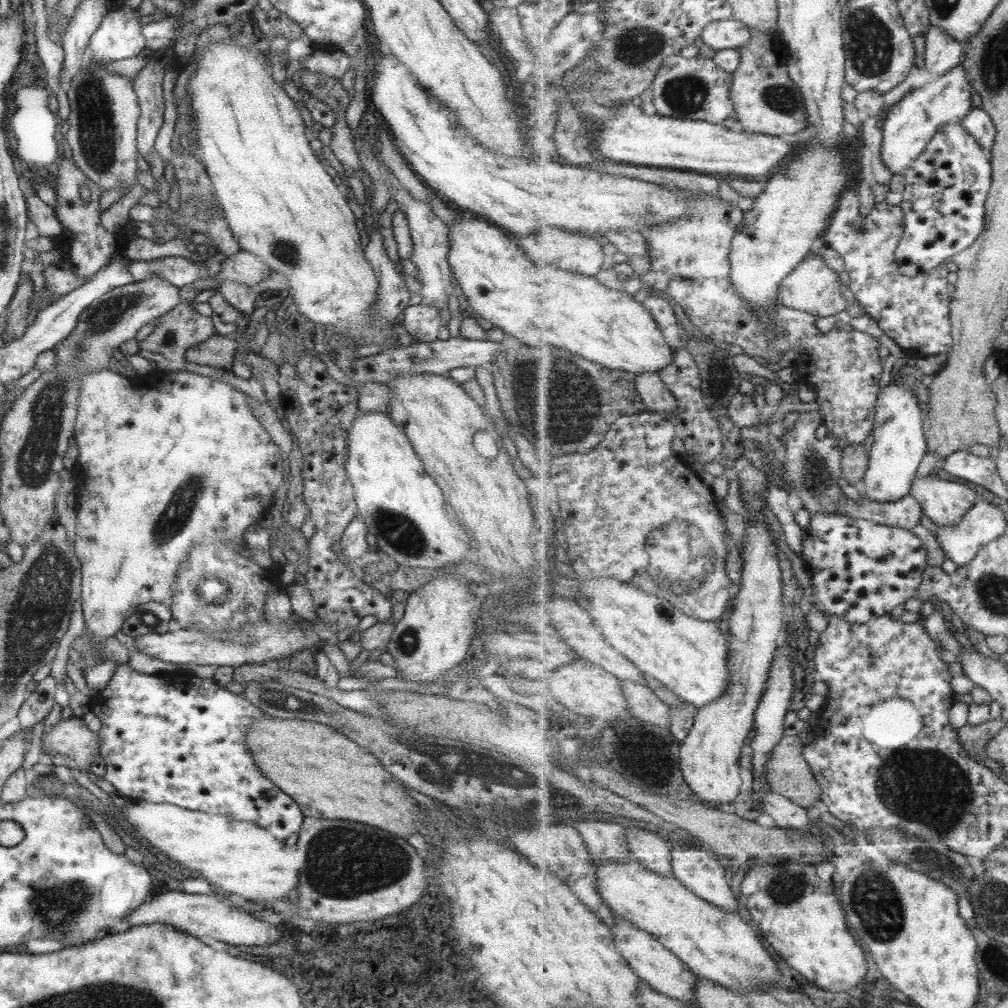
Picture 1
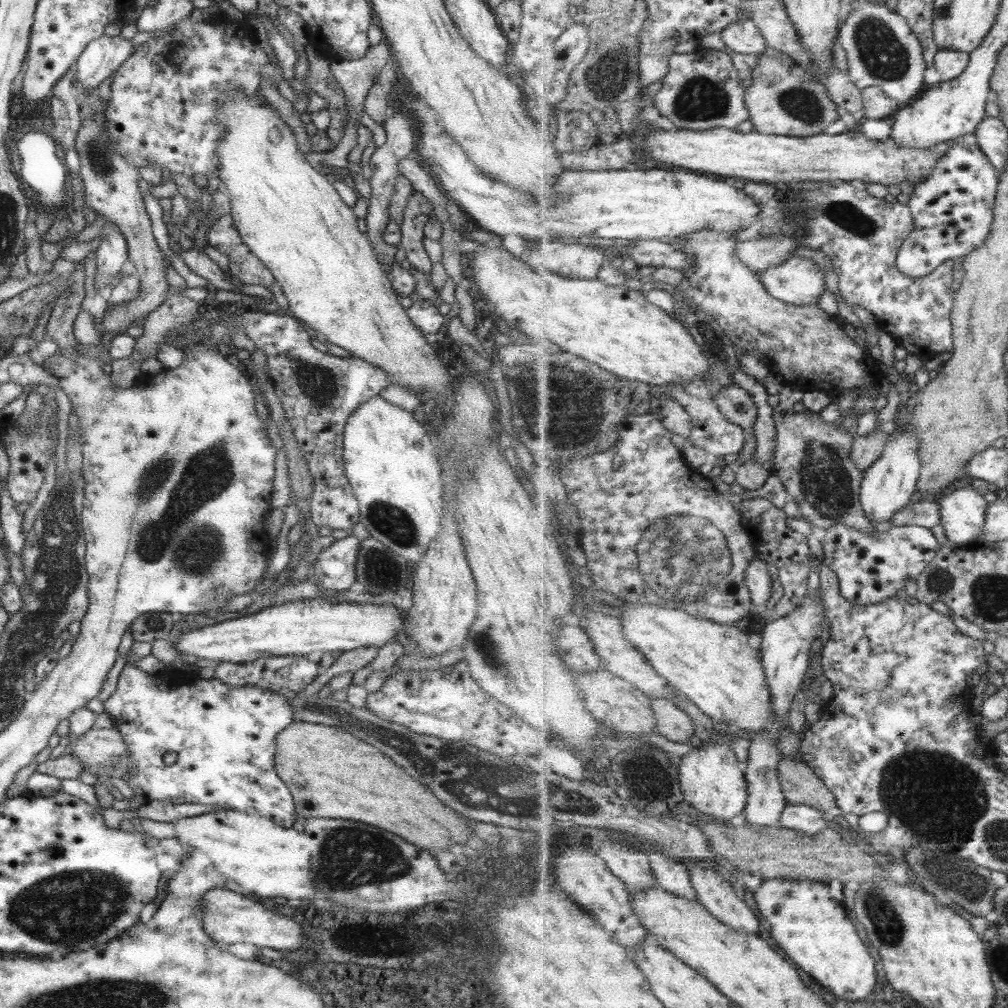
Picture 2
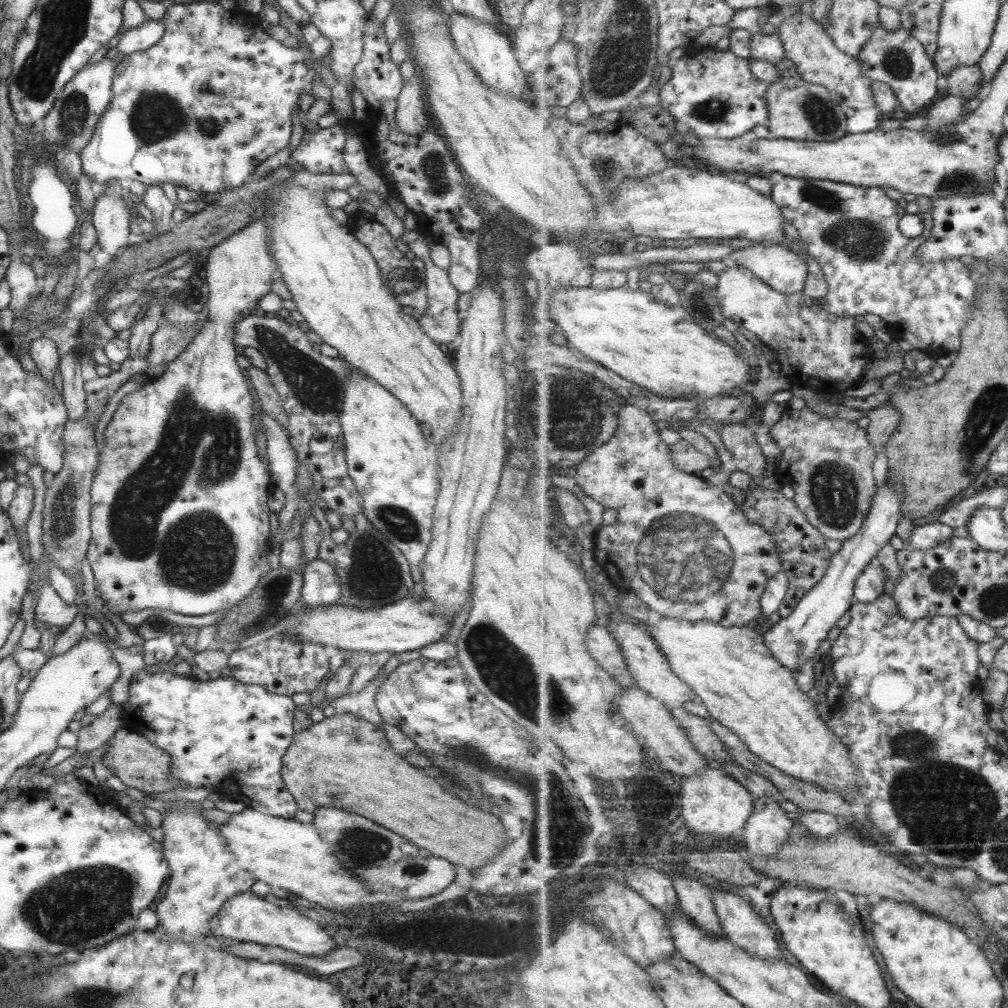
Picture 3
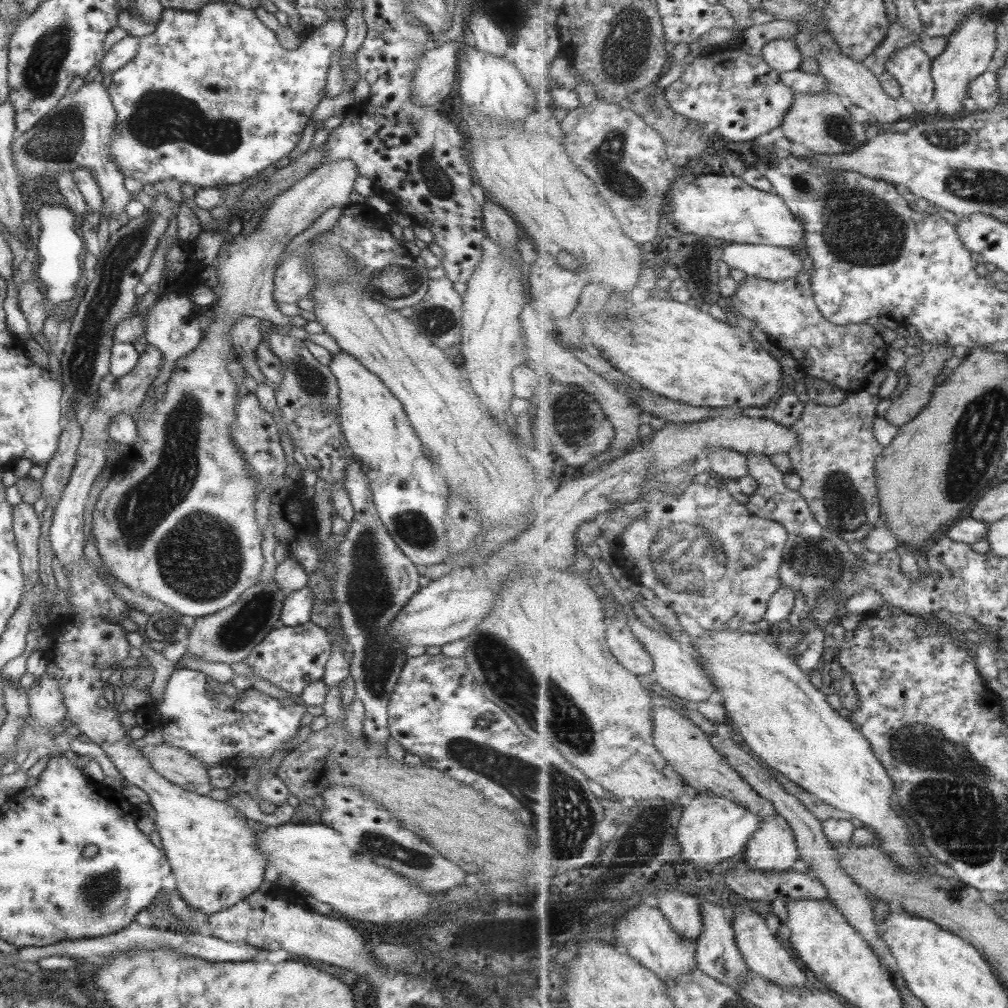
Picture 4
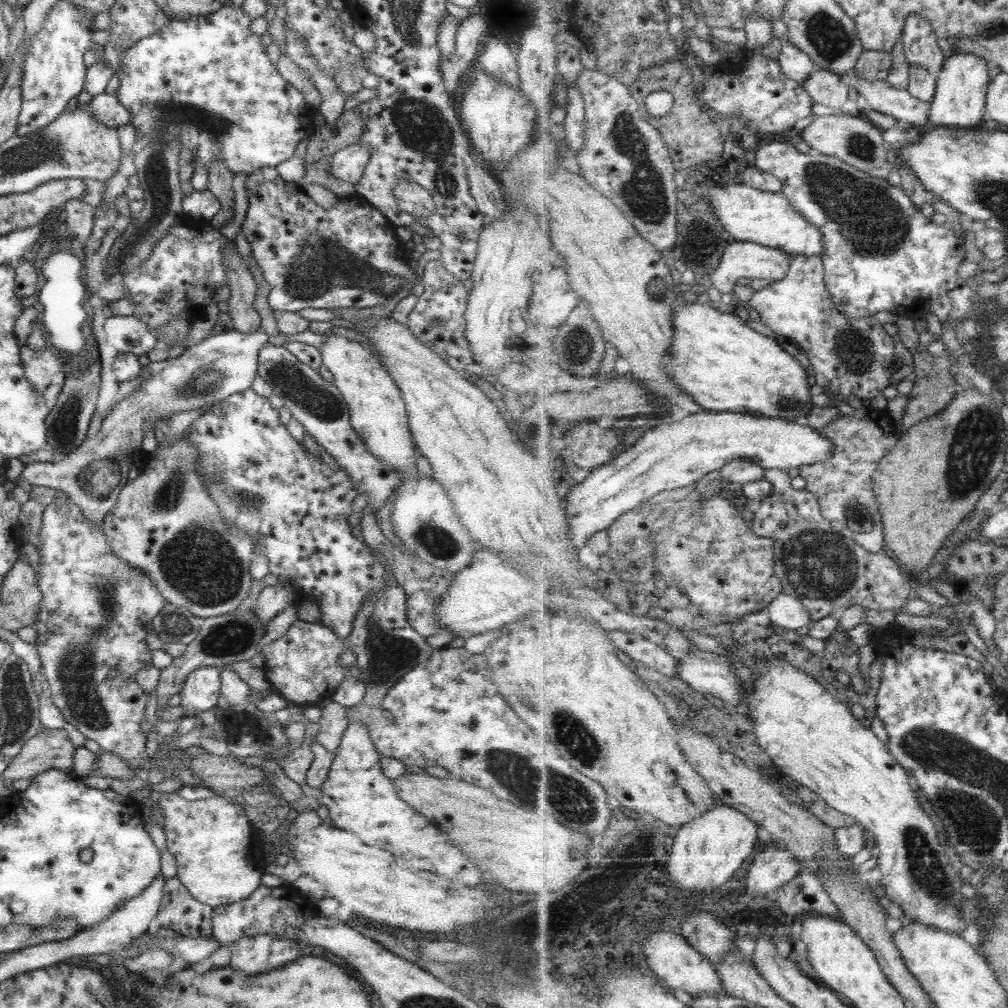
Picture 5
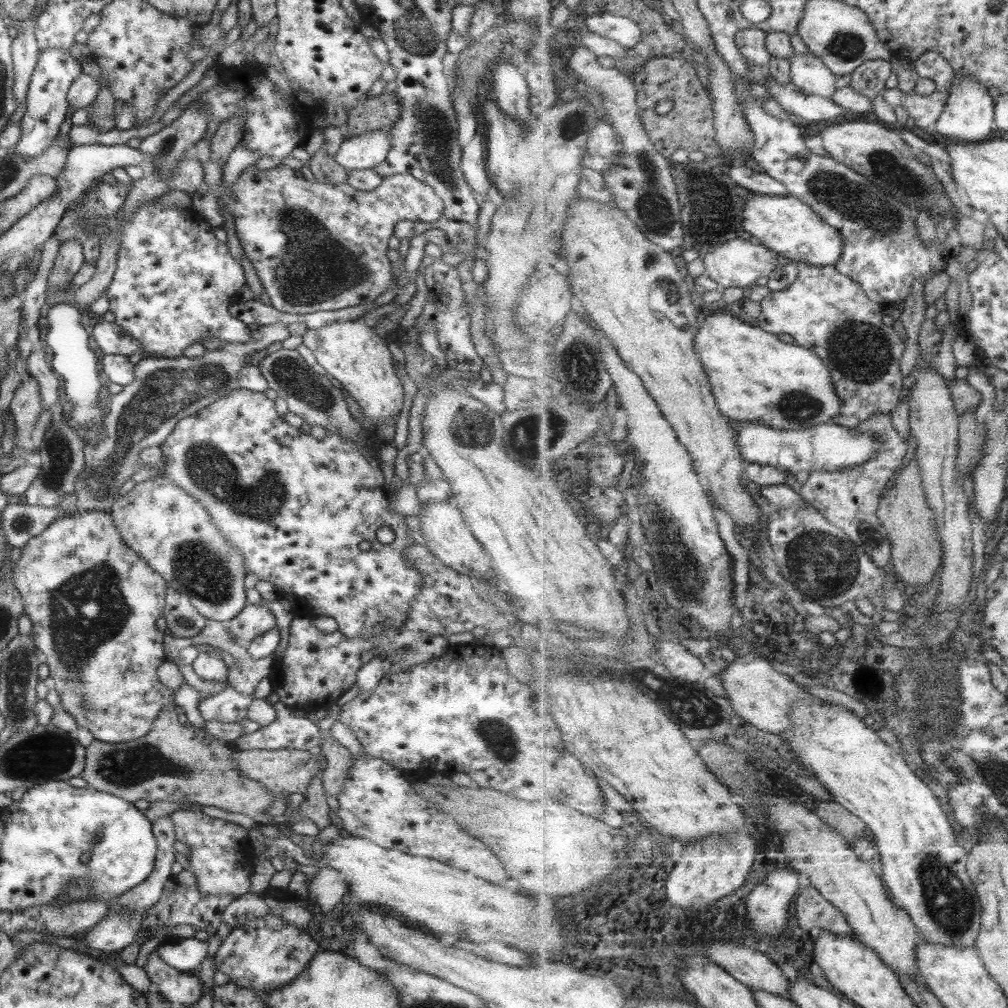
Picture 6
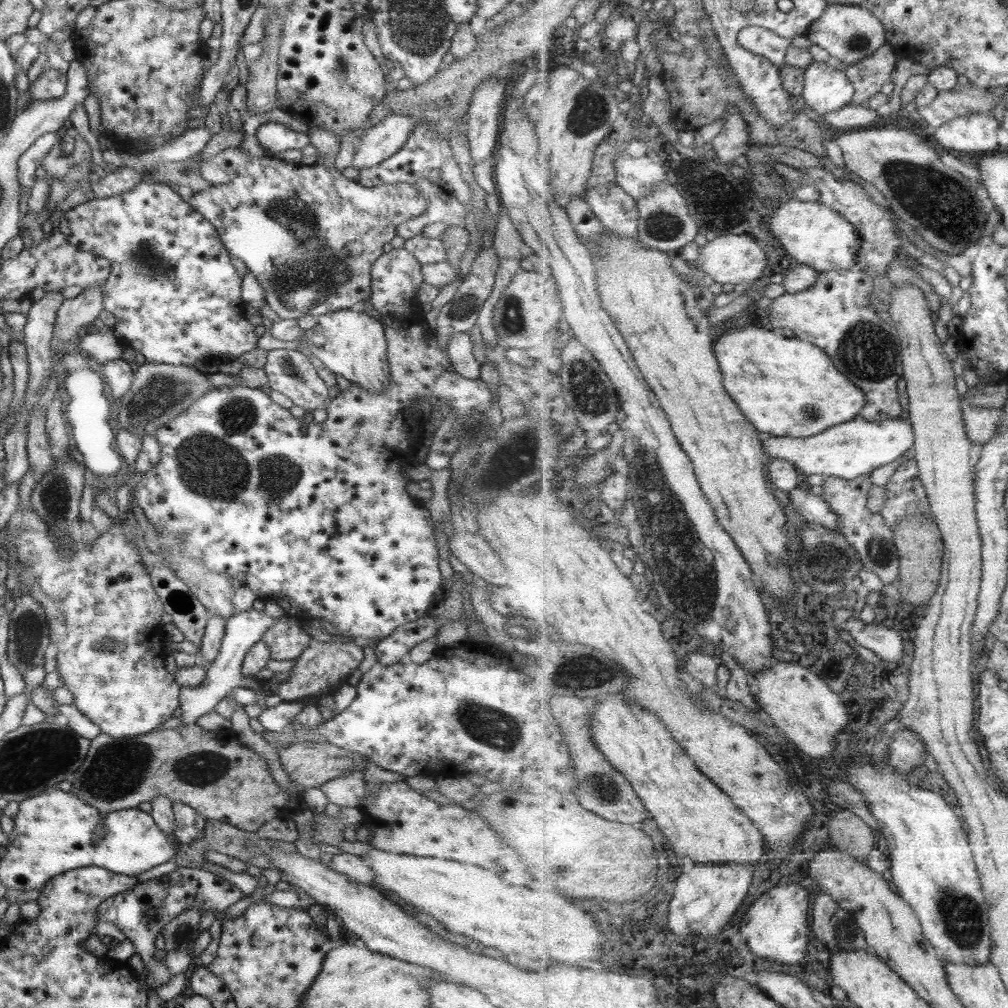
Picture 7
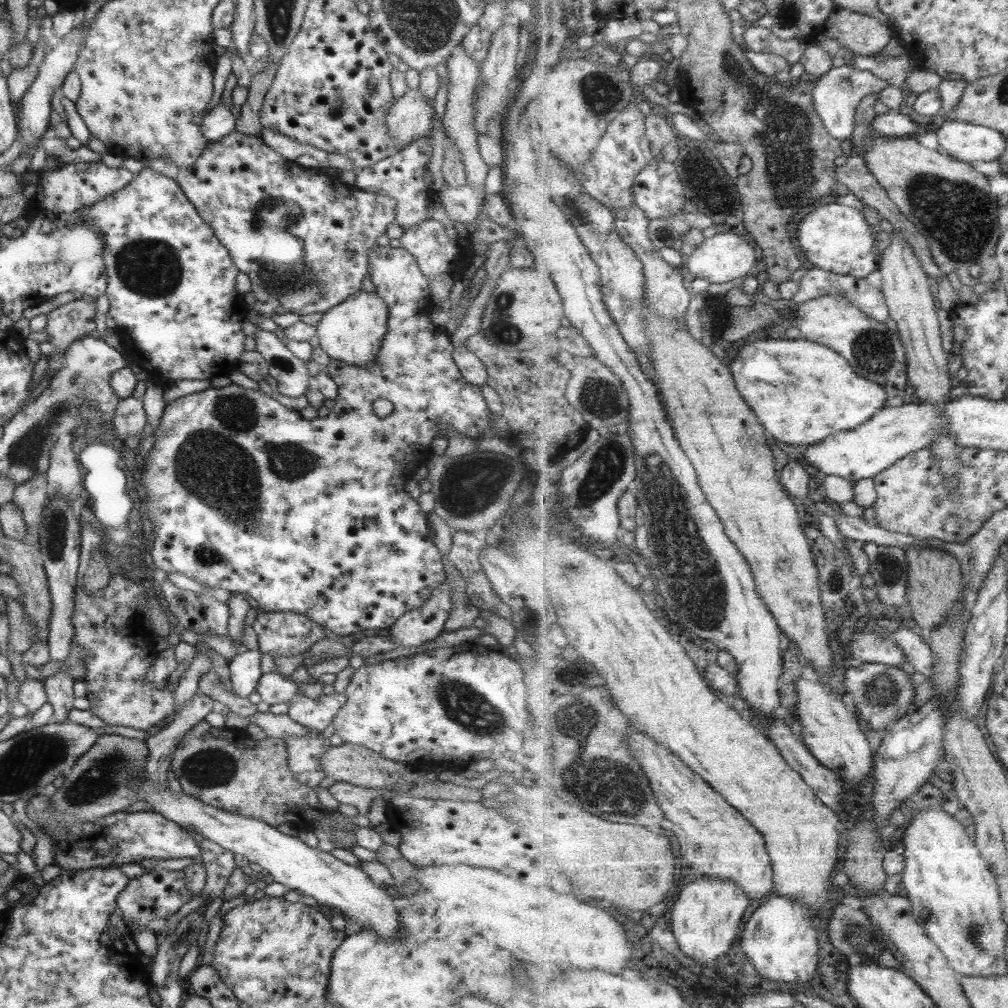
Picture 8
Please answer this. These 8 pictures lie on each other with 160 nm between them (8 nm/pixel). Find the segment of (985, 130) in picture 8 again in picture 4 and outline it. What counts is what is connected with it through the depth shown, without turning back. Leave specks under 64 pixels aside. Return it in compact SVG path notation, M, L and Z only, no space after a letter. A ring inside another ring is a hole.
M977 9L964 20L959 27L948 35L948 45L945 52L932 59L932 77L936 84L936 100L939 112L953 119L965 116L963 98L970 96L970 88L973 80L987 72L991 58L997 48L997 32L995 32L995 20L989 13Z

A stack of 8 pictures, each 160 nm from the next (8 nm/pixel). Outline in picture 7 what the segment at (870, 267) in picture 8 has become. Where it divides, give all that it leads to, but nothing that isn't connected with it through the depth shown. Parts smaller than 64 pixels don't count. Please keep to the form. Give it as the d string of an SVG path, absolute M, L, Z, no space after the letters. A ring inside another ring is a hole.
M785 200L781 208L763 216L771 231L797 264L816 268L819 272L839 269L857 269L861 260L861 237L855 225L849 223L837 210L819 201Z

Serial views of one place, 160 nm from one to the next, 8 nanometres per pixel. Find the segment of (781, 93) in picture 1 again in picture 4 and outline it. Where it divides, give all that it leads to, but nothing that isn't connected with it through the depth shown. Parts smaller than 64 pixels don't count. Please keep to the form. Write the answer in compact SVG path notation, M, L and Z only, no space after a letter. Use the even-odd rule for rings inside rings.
M821 91L811 94L796 93L795 97L795 103L780 126L790 142L803 144L814 154L819 155L848 153L868 143L867 128L853 118L852 113L843 104L841 95L833 91Z

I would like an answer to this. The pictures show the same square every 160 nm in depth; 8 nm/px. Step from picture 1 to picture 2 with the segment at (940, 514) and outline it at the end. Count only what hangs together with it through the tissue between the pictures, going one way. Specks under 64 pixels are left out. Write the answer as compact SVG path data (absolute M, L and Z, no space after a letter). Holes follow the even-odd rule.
M962 487L942 496L938 503L946 539L961 544L980 540L989 504L985 496Z

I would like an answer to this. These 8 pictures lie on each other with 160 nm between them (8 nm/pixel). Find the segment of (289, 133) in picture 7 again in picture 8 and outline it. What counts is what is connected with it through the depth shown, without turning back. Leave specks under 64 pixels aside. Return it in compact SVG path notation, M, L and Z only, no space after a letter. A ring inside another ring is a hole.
M265 127L260 129L258 136L265 146L272 148L286 161L294 161L297 156L308 154L315 158L319 163L323 164L323 162L325 162L326 164L326 152L319 150L318 148L311 147L310 144L298 143L292 138L279 134L277 131L266 129Z

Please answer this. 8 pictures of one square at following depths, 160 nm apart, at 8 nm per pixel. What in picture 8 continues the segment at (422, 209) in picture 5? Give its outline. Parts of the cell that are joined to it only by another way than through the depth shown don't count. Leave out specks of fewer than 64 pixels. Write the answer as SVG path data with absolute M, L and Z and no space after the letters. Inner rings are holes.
M231 131L229 134L222 136L219 140L205 144L201 149L199 156L194 160L193 164L188 167L178 167L165 157L157 157L151 159L145 166L148 166L153 172L167 177L175 182L181 189L181 193L187 198L187 201L195 208L197 215L204 221L213 234L217 237L217 241L227 250L231 263L235 265L239 271L245 273L250 280L250 290L255 295L256 301L247 306L247 317L252 319L257 316L265 316L272 318L275 314L285 314L285 312L298 313L300 316L305 314L313 314L314 312L324 313L326 310L333 308L348 296L353 296L355 292L359 292L363 279L368 276L367 255L369 251L375 249L377 236L386 233L386 227L395 221L395 204L389 196L379 196L379 194L369 194L357 188L345 186L338 178L327 176L327 173L320 169L303 168L294 161L286 161L281 155L278 155L272 148L265 146L259 136L245 136L238 132ZM297 224L297 226L295 226ZM297 228L299 234L291 236L289 232Z

